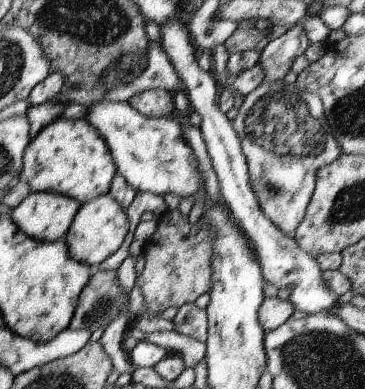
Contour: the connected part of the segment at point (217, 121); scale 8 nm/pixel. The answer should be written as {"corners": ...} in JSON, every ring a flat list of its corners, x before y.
{"corners":[[178,16,168,18,162,26,160,26,160,46,166,52,172,68,176,70,186,98,190,100,190,108,192,112,196,112,200,116,200,132,202,132,202,140,206,144,214,174,218,178,218,186,220,186,220,196,224,198,228,210,232,212,234,222,240,224,240,230,246,234,248,240,252,240,256,244,256,258,260,264,260,272,264,276,264,282,274,284,278,290,290,288,290,304,294,306,294,310,302,310,308,316,314,316,318,312,324,314,332,314,338,304,342,304,342,300,332,294,324,280,322,280,322,270,316,262,316,258,312,258,310,254,302,252,302,248,296,244,294,238,282,234,274,222,270,222,252,188,250,188,250,176,248,176,248,164,246,164,246,156,242,154,242,140,238,138,232,120,220,112,218,108,218,92,220,86,216,84,216,80,210,76,210,72,202,72,194,60,194,46,192,46,192,38,188,34,188,26,184,26]]}

